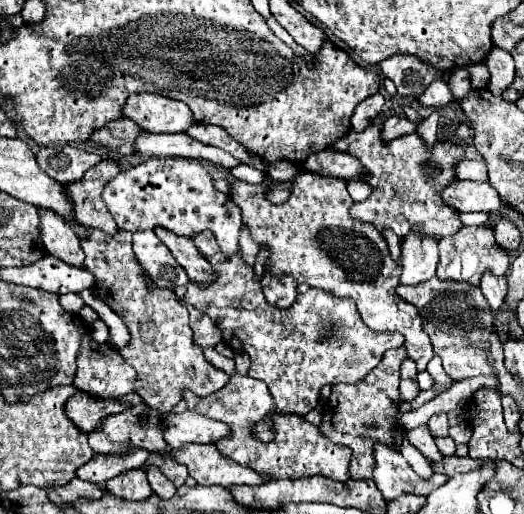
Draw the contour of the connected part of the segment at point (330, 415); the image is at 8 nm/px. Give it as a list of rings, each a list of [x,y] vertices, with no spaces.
[[[405,348],[387,350],[383,360],[365,376],[359,384],[335,384],[333,392],[327,400],[327,410],[321,422],[321,428],[329,440],[335,444],[345,444],[353,450],[353,458],[349,464],[349,474],[355,480],[369,480],[373,474],[373,444],[385,442],[393,444],[391,430],[401,428],[395,416],[399,408],[399,366],[407,358]]]

